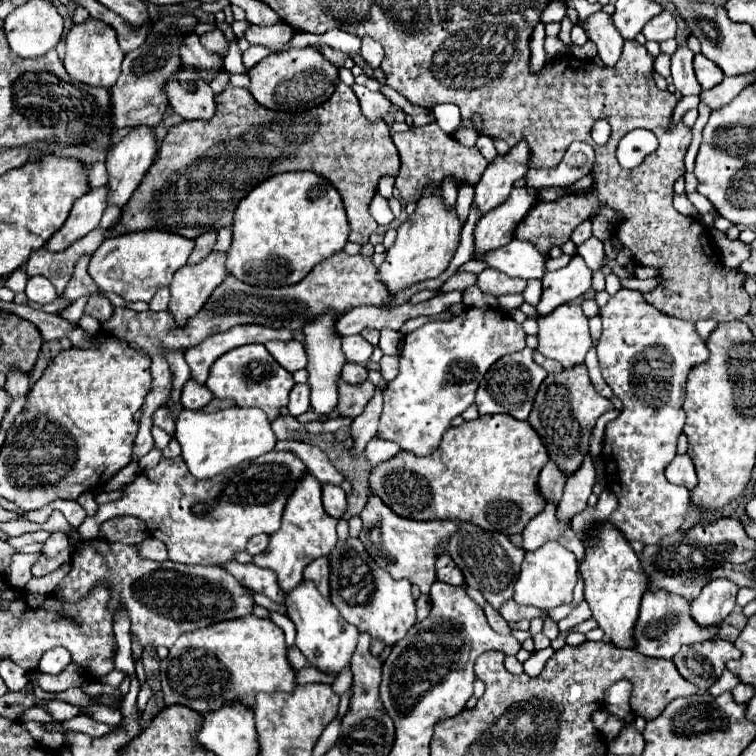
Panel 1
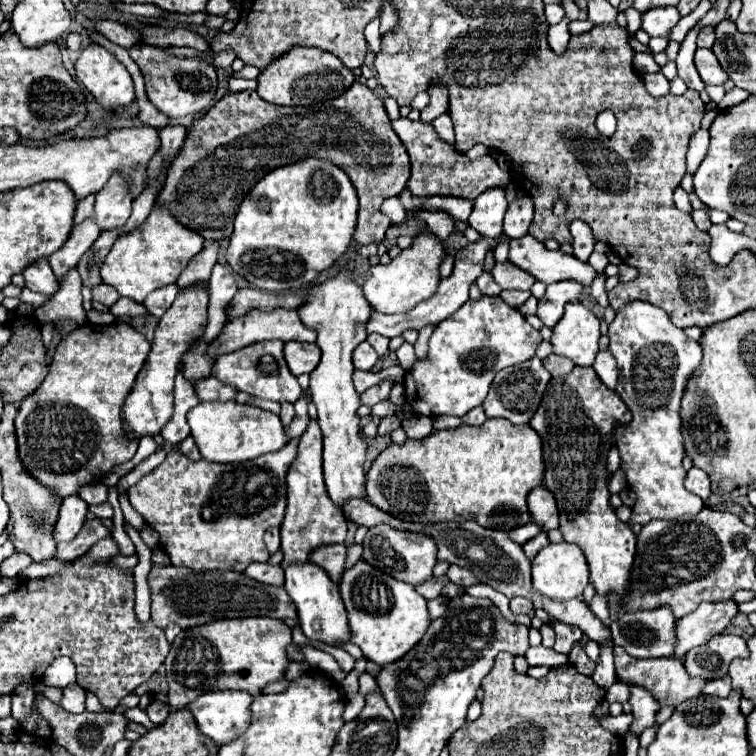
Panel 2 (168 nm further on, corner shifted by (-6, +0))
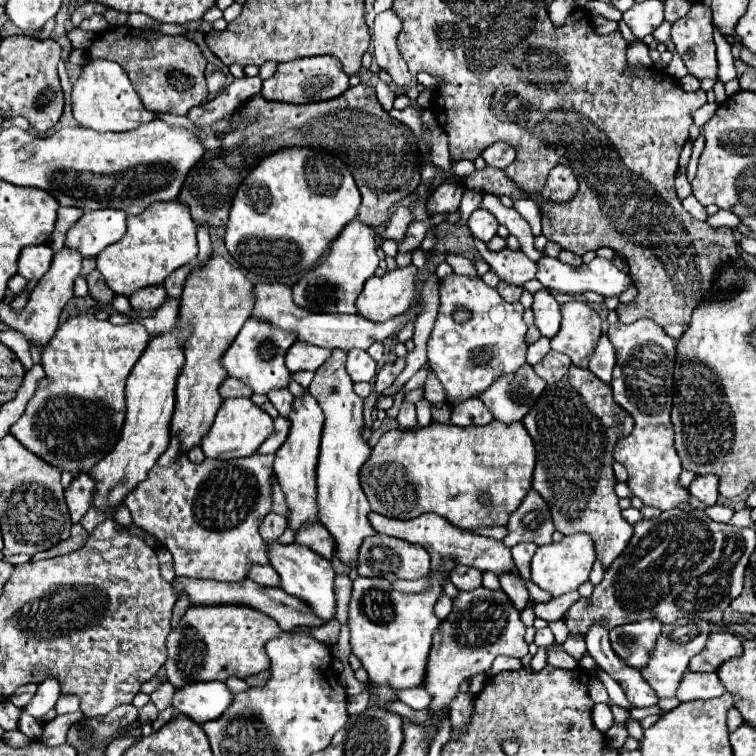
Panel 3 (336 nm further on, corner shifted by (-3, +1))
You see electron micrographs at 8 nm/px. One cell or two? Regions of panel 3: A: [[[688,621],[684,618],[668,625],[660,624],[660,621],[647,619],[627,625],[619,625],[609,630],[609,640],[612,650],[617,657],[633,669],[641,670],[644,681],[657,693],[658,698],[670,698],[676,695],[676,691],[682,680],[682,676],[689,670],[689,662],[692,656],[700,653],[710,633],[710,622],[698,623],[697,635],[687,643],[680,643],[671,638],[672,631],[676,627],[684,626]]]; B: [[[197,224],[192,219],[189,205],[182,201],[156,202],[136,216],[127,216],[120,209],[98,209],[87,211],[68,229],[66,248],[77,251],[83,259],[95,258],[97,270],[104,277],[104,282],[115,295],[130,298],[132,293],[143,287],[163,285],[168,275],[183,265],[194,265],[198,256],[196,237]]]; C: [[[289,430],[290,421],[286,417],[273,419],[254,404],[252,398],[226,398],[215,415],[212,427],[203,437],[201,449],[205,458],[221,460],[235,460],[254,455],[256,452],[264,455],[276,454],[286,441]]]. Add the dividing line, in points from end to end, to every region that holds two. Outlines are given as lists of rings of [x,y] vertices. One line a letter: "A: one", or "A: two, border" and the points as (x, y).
A: two, border (663, 625), (654, 645), (648, 652), (647, 662), (641, 670)
B: two, border (127, 216), (125, 233), (94, 257)
C: two, border (273, 419), (272, 432), (258, 447), (258, 451)

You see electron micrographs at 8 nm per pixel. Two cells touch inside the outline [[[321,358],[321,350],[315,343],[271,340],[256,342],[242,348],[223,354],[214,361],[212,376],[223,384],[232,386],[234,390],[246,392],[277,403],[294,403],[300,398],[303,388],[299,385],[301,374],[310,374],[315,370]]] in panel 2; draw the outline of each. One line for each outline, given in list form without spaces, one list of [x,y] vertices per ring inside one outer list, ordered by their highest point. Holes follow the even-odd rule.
[[[281,340],[256,342],[242,348],[223,354],[214,361],[212,376],[223,384],[232,386],[234,390],[246,392],[277,403],[294,403],[300,398],[303,388],[299,385],[298,377],[293,376],[283,355],[284,343]]]
[[[284,342],[283,355],[293,376],[310,374],[320,362],[321,350],[315,343]]]

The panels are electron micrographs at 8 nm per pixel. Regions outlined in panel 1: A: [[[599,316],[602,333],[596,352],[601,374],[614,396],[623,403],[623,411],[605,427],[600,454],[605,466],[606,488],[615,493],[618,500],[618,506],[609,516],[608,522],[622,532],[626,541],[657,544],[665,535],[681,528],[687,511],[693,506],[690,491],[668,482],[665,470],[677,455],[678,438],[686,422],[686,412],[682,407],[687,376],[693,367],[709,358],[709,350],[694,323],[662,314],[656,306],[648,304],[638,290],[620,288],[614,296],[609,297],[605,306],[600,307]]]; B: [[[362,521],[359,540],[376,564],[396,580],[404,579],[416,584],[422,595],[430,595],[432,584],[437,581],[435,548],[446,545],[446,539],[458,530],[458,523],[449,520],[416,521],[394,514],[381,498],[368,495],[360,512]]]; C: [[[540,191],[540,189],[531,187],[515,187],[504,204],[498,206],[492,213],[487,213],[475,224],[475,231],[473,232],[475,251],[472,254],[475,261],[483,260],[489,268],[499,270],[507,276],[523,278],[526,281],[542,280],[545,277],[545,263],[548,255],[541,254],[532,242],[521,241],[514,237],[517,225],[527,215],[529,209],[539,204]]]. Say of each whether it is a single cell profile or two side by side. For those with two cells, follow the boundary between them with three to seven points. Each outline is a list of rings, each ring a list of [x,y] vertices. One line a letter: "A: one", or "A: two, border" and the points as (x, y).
A: one
B: one
C: two, border (514, 237), (501, 247), (488, 252), (483, 259)

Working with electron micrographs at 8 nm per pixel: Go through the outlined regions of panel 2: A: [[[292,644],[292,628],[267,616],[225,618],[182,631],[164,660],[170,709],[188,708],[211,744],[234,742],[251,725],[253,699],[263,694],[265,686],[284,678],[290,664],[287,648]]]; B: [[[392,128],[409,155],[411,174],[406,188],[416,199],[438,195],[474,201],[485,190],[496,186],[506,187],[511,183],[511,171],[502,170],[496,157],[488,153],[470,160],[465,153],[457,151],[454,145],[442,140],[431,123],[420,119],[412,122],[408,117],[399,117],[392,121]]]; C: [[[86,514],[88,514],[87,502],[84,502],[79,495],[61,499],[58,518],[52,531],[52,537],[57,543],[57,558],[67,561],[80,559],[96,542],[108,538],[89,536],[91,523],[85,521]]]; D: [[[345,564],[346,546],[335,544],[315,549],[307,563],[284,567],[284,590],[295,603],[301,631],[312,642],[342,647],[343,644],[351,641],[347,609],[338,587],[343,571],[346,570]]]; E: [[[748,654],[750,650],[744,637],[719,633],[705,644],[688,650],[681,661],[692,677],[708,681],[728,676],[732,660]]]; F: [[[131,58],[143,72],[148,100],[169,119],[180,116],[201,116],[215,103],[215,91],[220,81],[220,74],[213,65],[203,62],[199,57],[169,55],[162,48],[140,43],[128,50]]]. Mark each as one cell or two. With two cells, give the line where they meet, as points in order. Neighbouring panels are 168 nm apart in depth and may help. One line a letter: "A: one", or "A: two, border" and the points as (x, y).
A: two, border (254, 698), (247, 691), (240, 689), (220, 689), (203, 693), (185, 706)
B: one
C: two, border (85, 521), (70, 541), (60, 542), (57, 545)
D: two, border (308, 562), (310, 561), (318, 565), (337, 584)
E: one
F: one

